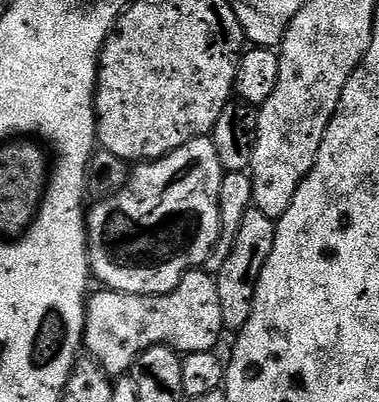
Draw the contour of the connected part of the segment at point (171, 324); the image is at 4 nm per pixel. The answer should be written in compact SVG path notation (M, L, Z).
M196 268L190 270L181 280L181 284L177 284L177 288L173 288L173 292L168 294L122 294L116 290L108 290L106 288L99 288L96 294L94 291L87 300L87 319L83 329L83 346L90 357L96 358L102 364L107 374L123 376L134 367L135 361L141 356L141 352L145 352L149 348L154 346L171 346L182 355L192 354L193 352L212 352L216 349L215 345L218 344L219 337L224 337L224 334L223 321L221 320L221 296L217 296L217 284L214 277L208 274L206 269Z

